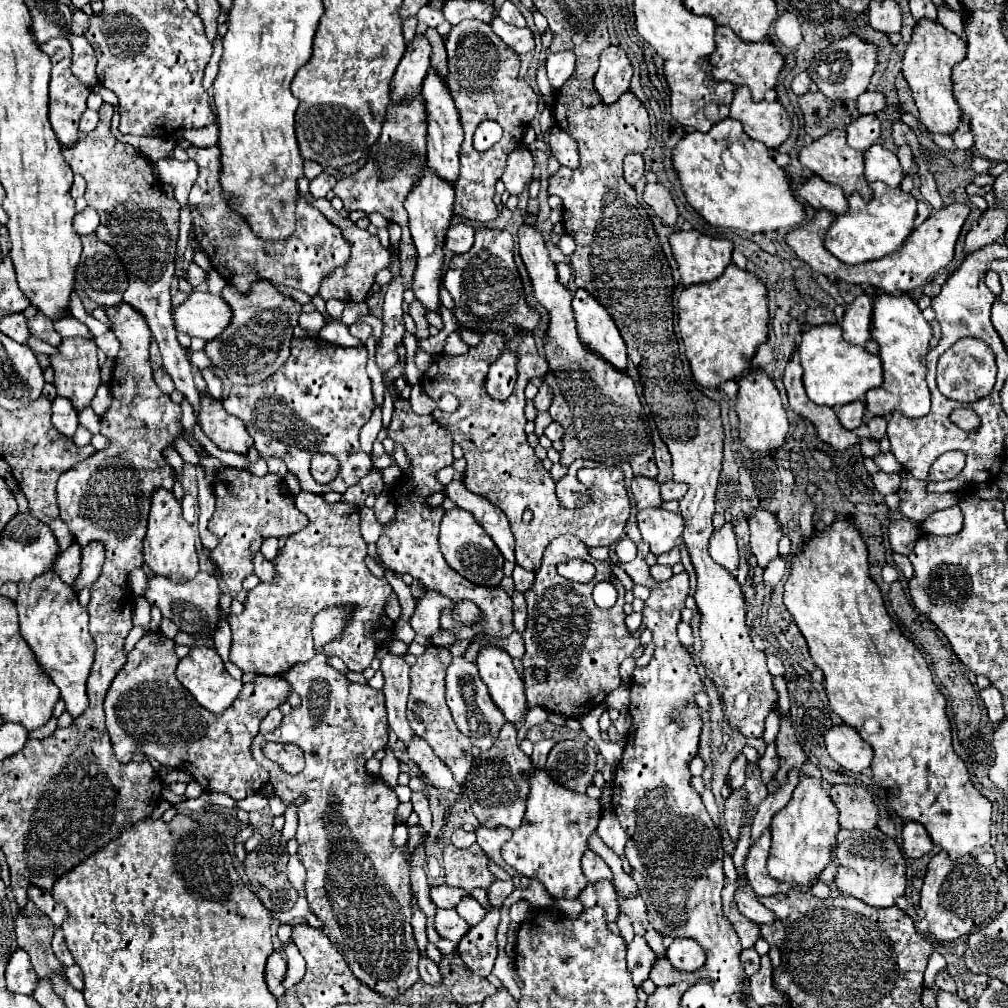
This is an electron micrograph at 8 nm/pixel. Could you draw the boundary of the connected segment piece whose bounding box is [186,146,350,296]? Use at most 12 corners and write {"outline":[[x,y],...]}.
{"outline":[[188,148],[188,206],[214,270],[314,296],[344,266],[342,232],[304,198],[296,234],[262,242],[220,194],[218,148]]}

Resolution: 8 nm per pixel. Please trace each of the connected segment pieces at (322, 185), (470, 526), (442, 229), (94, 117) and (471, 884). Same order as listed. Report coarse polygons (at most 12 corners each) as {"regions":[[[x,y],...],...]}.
{"regions":[[[322,172],[310,180],[310,194],[324,198],[334,188],[336,178]],[[462,508],[444,512],[440,550],[478,586],[498,586],[504,558]],[[418,174],[404,202],[418,250],[412,292],[440,306],[444,234],[454,188]],[[86,110],[80,130],[92,132],[98,126],[98,110]],[[478,844],[444,846],[444,882],[488,890],[496,876]]]}

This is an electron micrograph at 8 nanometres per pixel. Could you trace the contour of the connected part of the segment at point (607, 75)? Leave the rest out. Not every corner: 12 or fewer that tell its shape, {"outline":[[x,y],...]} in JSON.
{"outline":[[620,46],[600,54],[594,76],[604,104],[630,86],[632,64]]}

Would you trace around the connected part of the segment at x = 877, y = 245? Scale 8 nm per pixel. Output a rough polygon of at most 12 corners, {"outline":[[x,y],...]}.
{"outline":[[884,182],[848,198],[824,248],[880,260],[914,230],[916,200]]}

